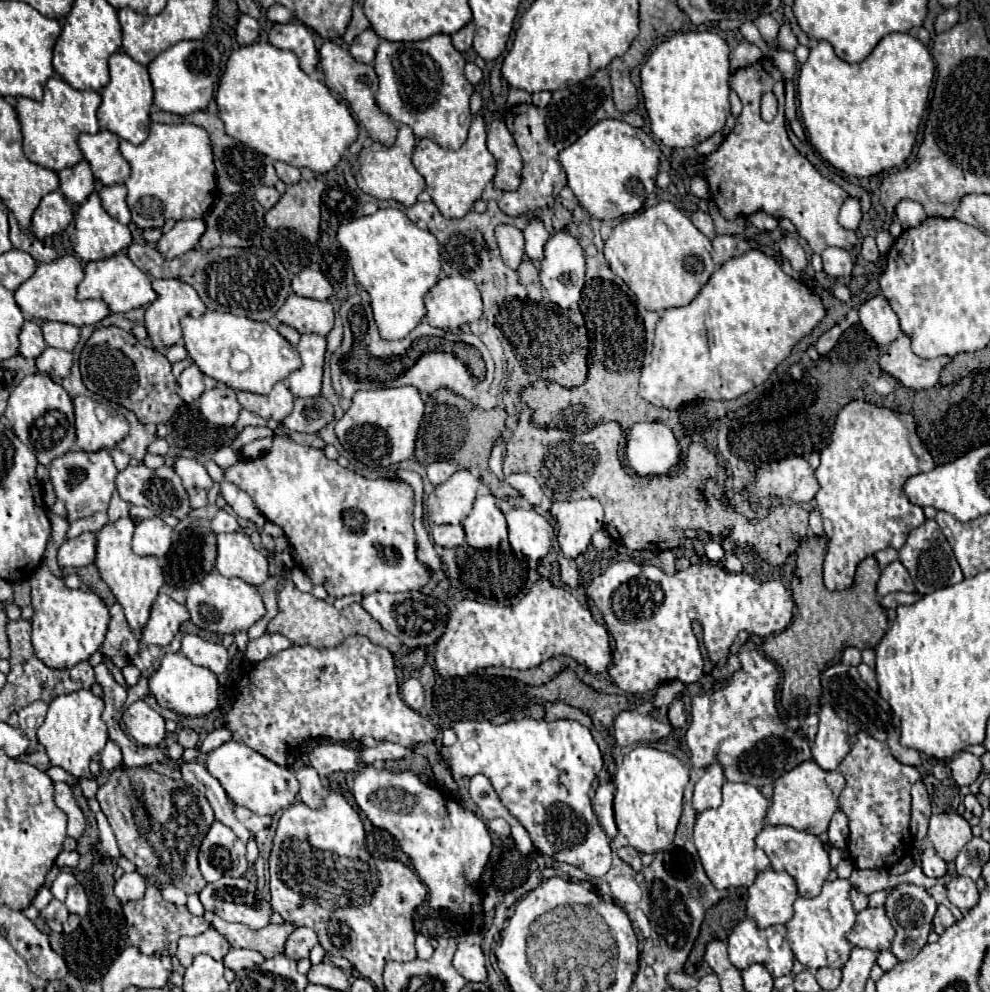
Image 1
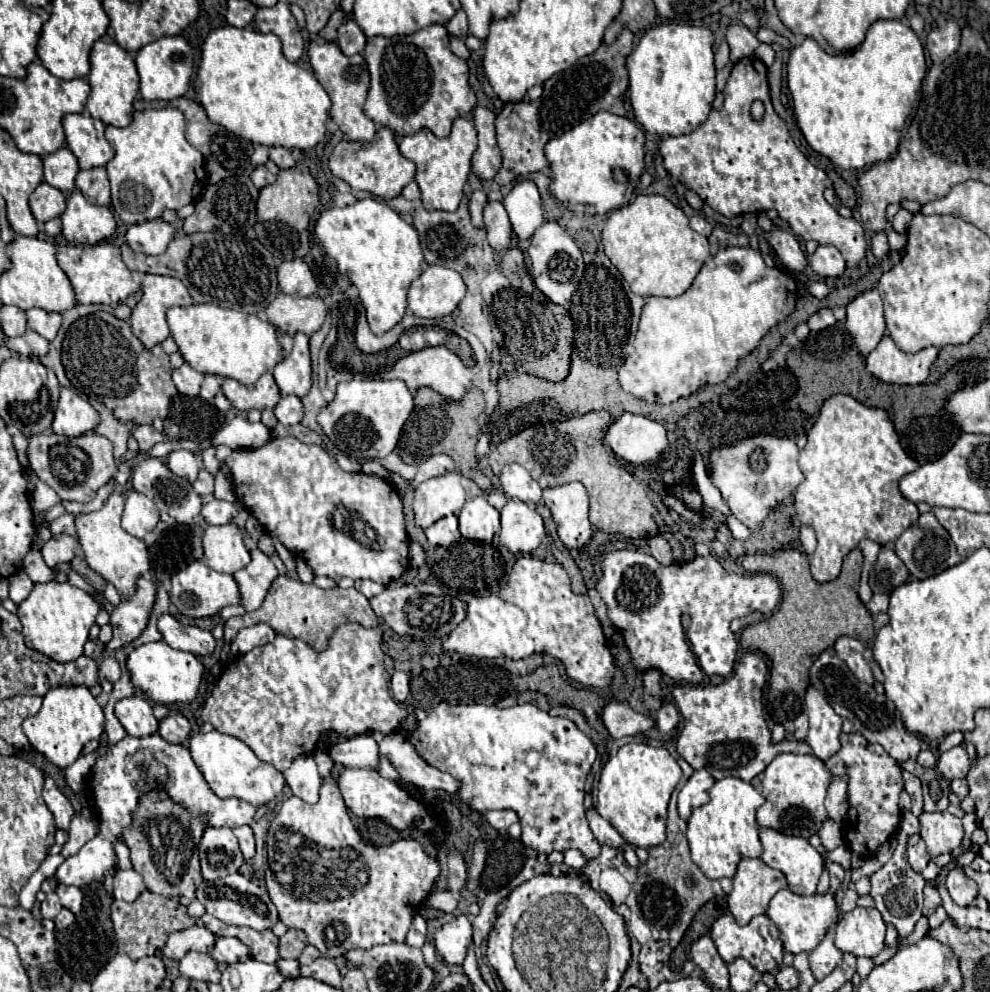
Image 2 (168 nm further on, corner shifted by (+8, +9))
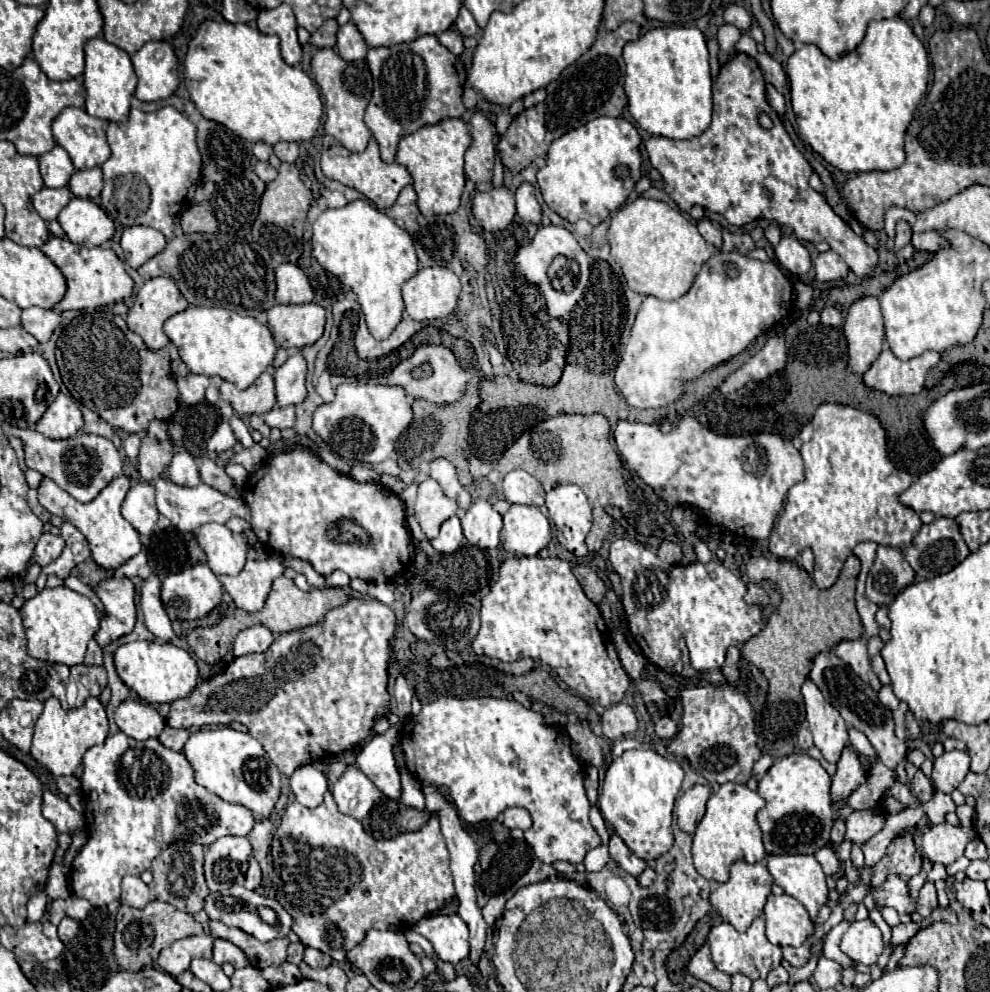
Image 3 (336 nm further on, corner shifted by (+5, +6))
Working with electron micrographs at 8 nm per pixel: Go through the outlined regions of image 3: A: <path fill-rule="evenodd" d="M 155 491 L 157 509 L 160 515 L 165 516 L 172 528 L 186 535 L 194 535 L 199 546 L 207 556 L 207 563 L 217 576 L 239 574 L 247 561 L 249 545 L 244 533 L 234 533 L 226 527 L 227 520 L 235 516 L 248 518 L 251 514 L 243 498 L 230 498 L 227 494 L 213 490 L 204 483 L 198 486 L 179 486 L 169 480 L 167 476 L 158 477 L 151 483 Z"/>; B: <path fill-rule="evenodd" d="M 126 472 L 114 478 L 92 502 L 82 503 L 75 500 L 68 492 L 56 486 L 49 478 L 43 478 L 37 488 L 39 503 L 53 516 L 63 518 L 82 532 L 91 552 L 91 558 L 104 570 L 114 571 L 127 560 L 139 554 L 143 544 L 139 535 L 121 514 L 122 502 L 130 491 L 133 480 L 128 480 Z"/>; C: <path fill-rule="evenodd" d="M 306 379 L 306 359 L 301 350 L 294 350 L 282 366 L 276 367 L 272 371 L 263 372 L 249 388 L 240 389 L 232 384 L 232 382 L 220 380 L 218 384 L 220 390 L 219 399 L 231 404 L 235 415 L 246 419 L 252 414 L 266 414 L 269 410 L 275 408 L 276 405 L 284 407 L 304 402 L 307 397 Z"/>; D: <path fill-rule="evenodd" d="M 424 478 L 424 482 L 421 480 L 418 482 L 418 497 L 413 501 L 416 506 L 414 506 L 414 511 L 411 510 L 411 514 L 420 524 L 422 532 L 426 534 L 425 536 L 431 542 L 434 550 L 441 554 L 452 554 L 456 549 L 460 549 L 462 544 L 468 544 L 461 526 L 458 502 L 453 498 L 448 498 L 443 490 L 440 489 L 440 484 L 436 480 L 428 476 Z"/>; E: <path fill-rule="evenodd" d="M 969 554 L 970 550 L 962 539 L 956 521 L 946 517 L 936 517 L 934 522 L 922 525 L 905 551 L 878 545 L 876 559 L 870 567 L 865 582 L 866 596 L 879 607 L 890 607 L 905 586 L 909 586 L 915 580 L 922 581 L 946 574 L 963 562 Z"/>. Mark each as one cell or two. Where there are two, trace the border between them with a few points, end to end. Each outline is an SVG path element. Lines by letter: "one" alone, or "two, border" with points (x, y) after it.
A: two, border (224, 524), (216, 522), (204, 523), (192, 534)
B: one
C: two, border (272, 371), (275, 402), (277, 404)
D: two, border (459, 514), (448, 517), (441, 524), (436, 536), (429, 539)
E: two, border (903, 551), (903, 556), (914, 572), (916, 579)

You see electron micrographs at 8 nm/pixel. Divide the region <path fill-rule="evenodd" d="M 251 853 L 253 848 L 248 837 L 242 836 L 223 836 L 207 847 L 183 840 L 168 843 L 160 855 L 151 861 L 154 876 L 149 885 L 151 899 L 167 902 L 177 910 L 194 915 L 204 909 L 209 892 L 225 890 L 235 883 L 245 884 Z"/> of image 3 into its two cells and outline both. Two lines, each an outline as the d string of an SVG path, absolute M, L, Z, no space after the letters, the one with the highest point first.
M223 836L223 838L217 838L210 846L205 847L203 872L209 892L225 890L235 883L240 885L245 884L251 853L253 853L253 848L248 837L242 836Z
M175 840L168 843L160 855L151 861L151 872L154 880L149 885L151 899L167 902L177 910L194 915L204 909L209 894L208 885L203 872L203 856L205 846L190 841Z

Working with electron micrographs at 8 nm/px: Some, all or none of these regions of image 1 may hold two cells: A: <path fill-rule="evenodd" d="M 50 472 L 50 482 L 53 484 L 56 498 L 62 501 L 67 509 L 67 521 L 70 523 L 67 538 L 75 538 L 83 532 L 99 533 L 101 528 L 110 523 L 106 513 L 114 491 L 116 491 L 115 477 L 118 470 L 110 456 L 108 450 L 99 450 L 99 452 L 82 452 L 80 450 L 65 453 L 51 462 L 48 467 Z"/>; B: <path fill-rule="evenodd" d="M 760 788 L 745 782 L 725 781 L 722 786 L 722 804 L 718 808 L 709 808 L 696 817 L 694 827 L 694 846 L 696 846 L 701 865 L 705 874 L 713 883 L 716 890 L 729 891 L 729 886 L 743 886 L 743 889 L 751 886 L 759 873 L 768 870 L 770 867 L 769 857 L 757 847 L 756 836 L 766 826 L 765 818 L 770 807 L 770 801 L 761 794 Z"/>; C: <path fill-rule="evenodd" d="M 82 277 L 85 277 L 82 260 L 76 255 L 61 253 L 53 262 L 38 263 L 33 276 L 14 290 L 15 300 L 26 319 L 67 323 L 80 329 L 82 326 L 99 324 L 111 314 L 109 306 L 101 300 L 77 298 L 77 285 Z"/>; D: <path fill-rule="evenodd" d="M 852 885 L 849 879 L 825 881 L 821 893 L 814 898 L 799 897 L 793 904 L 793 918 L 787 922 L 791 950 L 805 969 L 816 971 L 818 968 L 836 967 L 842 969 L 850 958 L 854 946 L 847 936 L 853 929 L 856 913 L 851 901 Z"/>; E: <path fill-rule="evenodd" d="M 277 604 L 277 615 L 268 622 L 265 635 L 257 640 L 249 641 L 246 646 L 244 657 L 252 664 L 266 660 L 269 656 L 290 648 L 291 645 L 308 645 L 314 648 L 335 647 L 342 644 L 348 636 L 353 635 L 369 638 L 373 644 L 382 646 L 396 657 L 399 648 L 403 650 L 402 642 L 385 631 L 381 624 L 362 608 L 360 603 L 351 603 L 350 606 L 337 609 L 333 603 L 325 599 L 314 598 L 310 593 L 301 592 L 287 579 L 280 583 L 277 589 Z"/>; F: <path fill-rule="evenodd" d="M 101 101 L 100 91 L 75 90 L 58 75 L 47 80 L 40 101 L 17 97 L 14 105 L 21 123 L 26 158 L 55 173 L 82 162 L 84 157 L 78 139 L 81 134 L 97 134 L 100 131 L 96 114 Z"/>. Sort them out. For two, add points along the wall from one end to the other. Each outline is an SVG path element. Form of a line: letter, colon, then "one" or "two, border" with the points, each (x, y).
A: two, border (105, 511), (95, 511), (91, 515), (76, 519), (70, 523)
B: one
C: one
D: one
E: two, border (266, 633), (280, 633), (292, 644)
F: one

